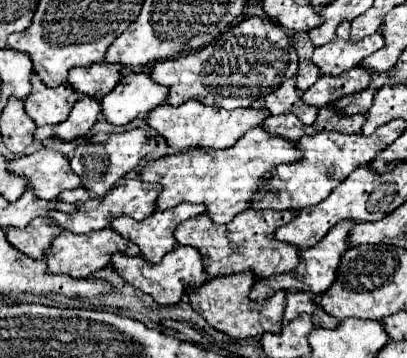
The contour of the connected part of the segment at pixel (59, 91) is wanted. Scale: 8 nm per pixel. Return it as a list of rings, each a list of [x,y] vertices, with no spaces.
[[[36,72],[30,76],[32,92],[24,100],[28,116],[36,122],[36,126],[58,124],[68,118],[74,102],[80,98],[70,84],[60,84],[58,88],[46,86]]]

